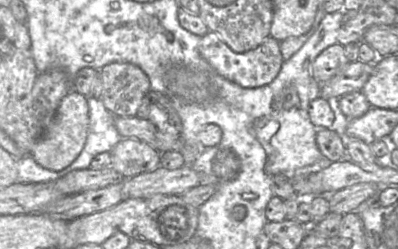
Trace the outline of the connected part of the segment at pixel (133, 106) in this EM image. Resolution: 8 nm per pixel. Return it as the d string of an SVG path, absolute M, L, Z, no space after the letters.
M128 62L110 63L100 70L102 101L105 108L118 117L134 117L151 90L147 74Z

